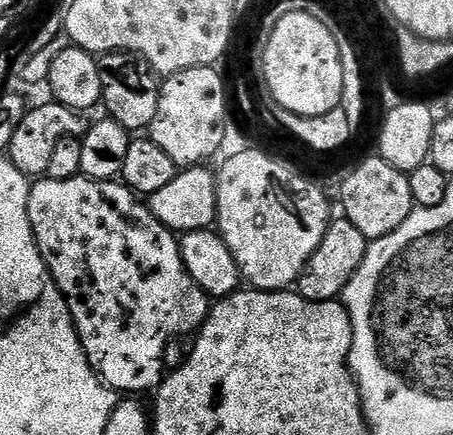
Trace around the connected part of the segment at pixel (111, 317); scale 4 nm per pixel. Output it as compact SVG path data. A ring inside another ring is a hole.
M83 175L61 181L58 179L40 179L28 191L28 218L30 219L30 227L34 231L36 246L58 287L58 291L62 291L66 303L70 307L70 315L74 319L74 327L78 331L78 339L82 343L86 359L92 370L100 376L100 380L109 389L120 395L140 395L136 393L144 393L147 389L149 391L159 389L160 382L166 376L163 361L164 348L175 337L184 337L187 333L189 335L195 334L207 319L210 308L208 294L200 290L198 283L194 283L194 279L186 271L184 260L180 254L180 242L177 234L166 228L157 217L152 215L151 208L145 202L143 205L140 201L143 200L119 180L95 181L94 178Z

